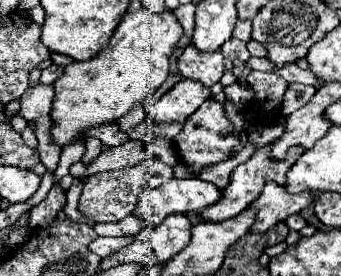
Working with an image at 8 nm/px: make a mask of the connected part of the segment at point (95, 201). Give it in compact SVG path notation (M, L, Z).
M149 158L145 162L139 162L137 166L123 168L123 170L111 170L111 172L99 172L85 180L81 198L79 198L79 210L89 216L93 222L119 222L133 214L137 206L137 198L145 188L157 188L163 182L173 180L173 168L163 164L159 158Z

